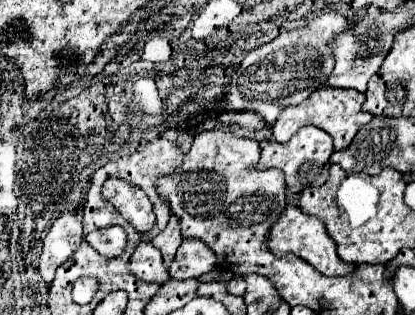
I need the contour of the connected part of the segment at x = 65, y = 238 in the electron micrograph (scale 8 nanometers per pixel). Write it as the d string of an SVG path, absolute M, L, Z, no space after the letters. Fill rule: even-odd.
M80 209L72 213L62 213L44 239L44 249L40 255L40 275L46 285L52 283L54 271L70 259L76 247L82 243L82 215Z

